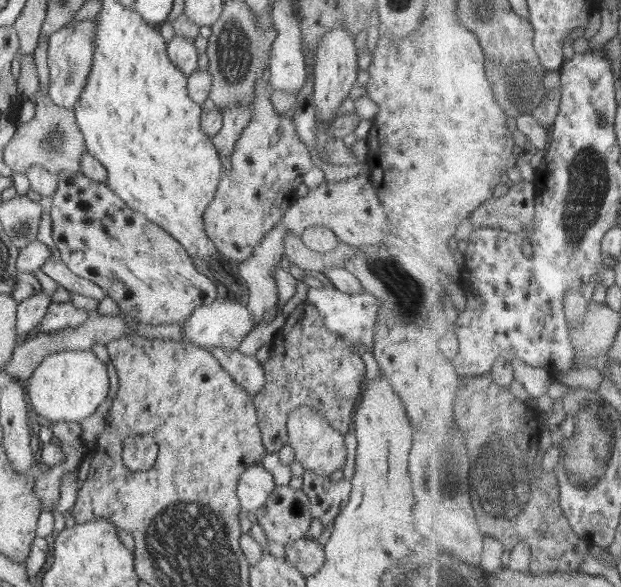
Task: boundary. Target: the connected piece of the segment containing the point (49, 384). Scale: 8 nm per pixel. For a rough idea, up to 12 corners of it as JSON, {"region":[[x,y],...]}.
{"region":[[91,350],[42,355],[25,383],[30,409],[79,422],[112,392]]}

